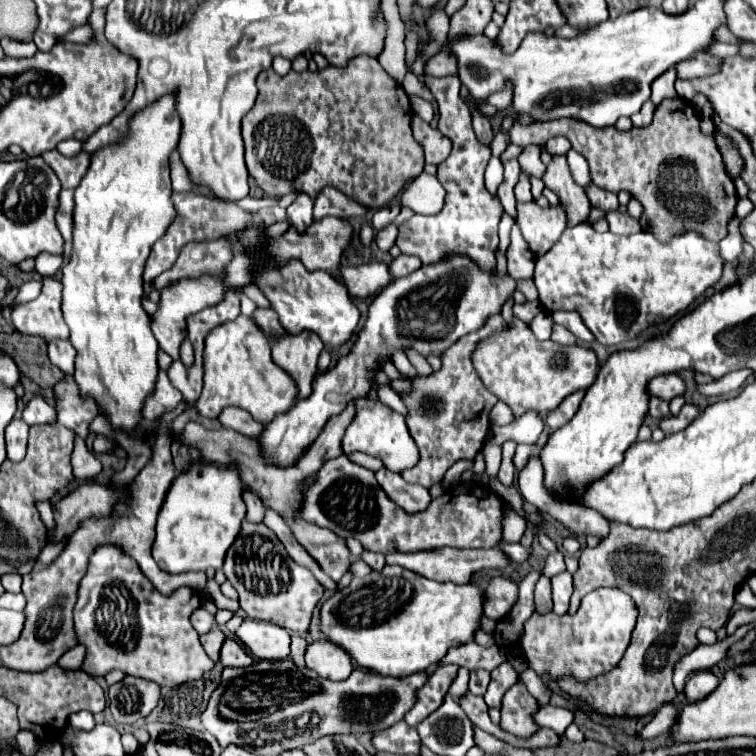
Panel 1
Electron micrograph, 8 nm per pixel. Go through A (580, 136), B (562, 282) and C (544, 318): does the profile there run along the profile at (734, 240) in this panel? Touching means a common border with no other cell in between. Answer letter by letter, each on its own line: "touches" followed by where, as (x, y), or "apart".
A: touches (726, 228)
B: touches (718, 253)
C: apart

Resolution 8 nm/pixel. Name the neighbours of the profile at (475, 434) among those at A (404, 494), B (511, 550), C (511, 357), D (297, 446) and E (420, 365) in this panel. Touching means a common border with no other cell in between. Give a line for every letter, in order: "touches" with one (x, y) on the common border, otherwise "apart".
A: touches (413, 483)
B: apart
C: touches (476, 369)
D: touches (469, 332)
E: touches (425, 376)

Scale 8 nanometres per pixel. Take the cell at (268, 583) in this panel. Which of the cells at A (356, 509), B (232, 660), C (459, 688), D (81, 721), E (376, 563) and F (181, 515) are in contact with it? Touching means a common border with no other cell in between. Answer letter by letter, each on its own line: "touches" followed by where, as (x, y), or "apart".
A: apart
B: apart
C: apart
D: apart
E: apart
F: touches (232, 544)

